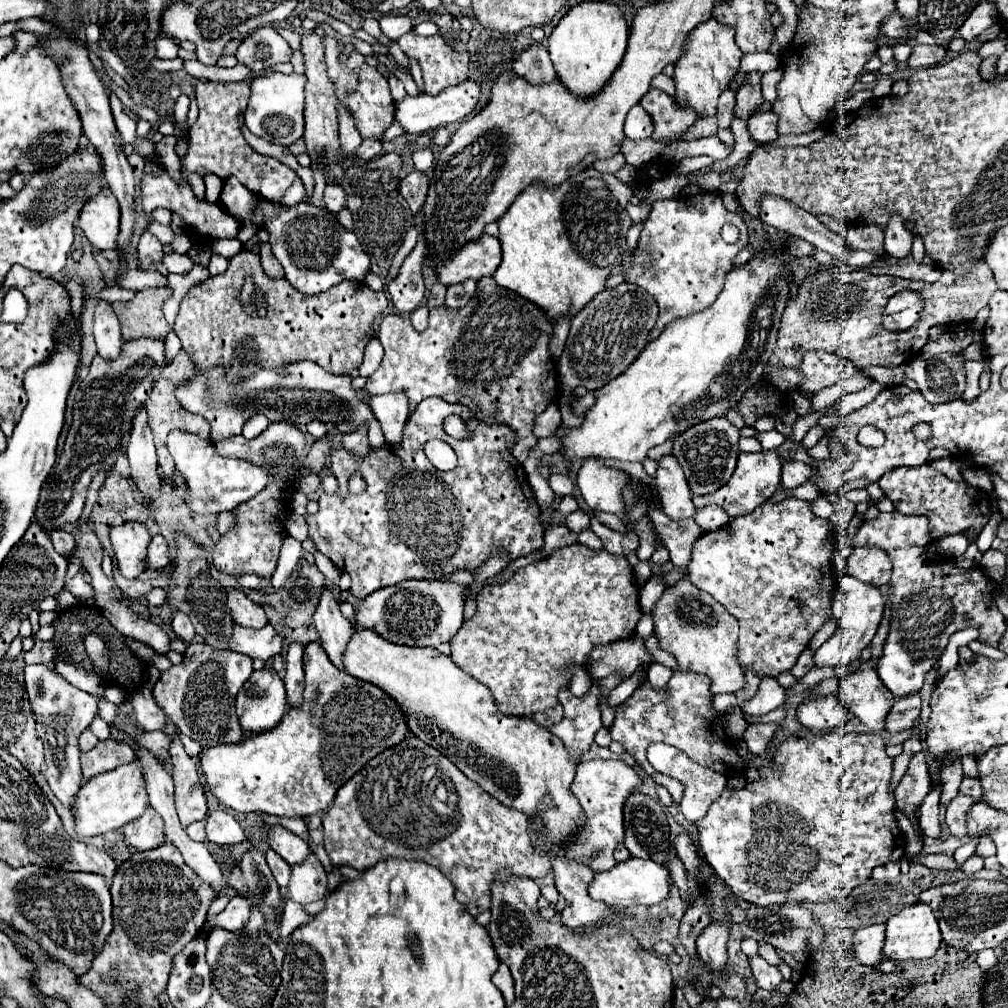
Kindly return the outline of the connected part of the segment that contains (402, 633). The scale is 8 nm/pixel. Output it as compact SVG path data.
M407 579L397 585L377 589L365 597L357 609L355 623L361 623L385 639L399 645L415 645L415 647L435 647L439 643L449 641L463 623L463 607L465 607L465 585L439 581L439 579Z

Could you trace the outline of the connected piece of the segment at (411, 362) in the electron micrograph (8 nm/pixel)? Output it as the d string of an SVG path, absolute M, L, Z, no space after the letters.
M483 277L477 281L475 297L465 307L431 309L429 325L421 333L415 331L407 315L387 315L377 337L385 355L379 369L367 377L367 393L405 391L411 411L433 395L473 409L479 409L475 397L497 397L501 405L493 415L487 415L487 421L503 423L517 431L513 455L519 463L525 463L539 441L533 433L533 421L557 399L555 363L549 357L551 333L553 321L541 307L499 287L493 277Z

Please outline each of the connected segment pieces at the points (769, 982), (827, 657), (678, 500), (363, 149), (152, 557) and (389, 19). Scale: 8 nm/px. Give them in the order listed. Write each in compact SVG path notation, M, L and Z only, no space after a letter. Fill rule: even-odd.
M751 957L751 969L753 969L753 977L757 981L757 985L761 989L777 989L779 983L783 981L781 973L777 967L771 967L763 957Z
M843 574L843 577L838 579L836 593L833 594L831 601L833 616L837 619L837 629L815 651L815 657L813 657L815 667L845 667L851 661L855 661L863 653L863 649L871 643L873 635L877 633L877 627L883 615L883 605L885 605L885 599L875 585L857 581L855 577Z
M673 453L657 459L655 485L661 493L661 509L665 515L669 515L671 519L693 517L695 505L691 501L691 491Z
M365 139L355 153L357 159L365 159L365 161L373 159L377 155L381 155L381 141L379 139Z
M155 535L149 543L149 551L147 551L147 569L155 571L161 567L167 567L171 561L169 557L169 549L167 549L167 541L163 539L163 535Z
M411 9L407 15L383 15L379 19L379 25L389 39L397 39L413 29L415 17L417 17L417 9ZM387 25L391 25L391 27L387 27Z

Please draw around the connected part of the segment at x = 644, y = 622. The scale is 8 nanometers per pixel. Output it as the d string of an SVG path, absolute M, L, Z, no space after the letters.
M643 613L643 617L641 617L635 633L637 633L637 637L641 637L641 639L647 639L647 637L653 635L653 619L651 619L651 613Z

